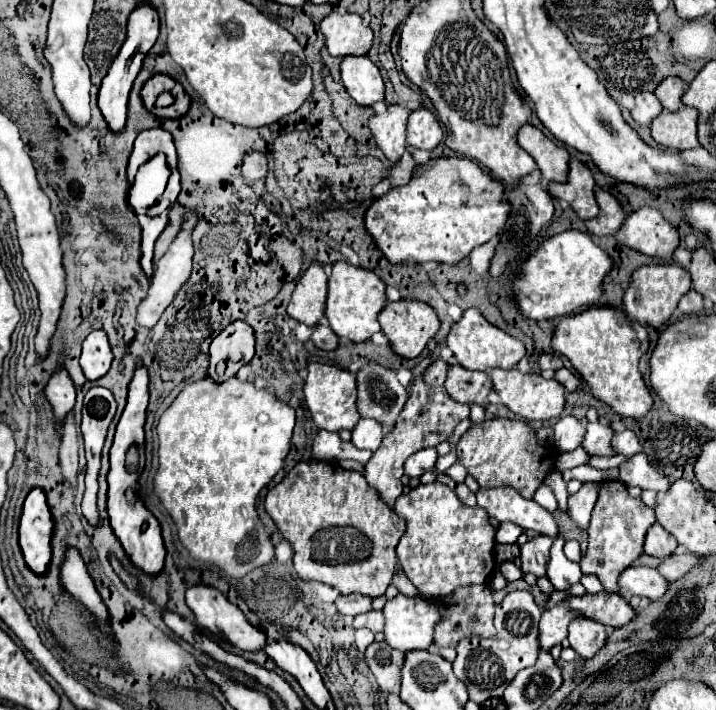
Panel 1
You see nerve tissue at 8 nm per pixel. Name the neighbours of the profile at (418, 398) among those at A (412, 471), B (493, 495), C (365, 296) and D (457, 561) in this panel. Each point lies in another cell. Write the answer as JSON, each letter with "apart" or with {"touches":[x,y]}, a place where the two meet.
{"A":{"touches":[412,454]},"B":"apart","C":"apart","D":{"touches":[396,499]}}

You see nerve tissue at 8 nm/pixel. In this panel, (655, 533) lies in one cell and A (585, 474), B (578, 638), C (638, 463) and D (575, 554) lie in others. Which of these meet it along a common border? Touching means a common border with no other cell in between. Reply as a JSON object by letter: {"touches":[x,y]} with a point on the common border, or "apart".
{"A":"apart","B":"apart","C":"apart","D":"apart"}

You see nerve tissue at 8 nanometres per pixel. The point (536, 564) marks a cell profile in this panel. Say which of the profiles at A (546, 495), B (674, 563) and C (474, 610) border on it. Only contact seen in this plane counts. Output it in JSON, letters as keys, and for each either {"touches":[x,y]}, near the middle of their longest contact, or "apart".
{"A":"apart","B":"apart","C":"apart"}

